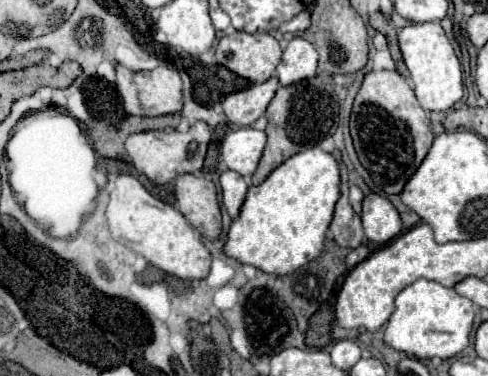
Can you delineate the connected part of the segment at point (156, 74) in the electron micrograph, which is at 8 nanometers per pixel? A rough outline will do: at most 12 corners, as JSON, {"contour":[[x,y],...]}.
{"contour":[[163,63],[133,73],[117,65],[127,115],[181,111],[181,77]]}

